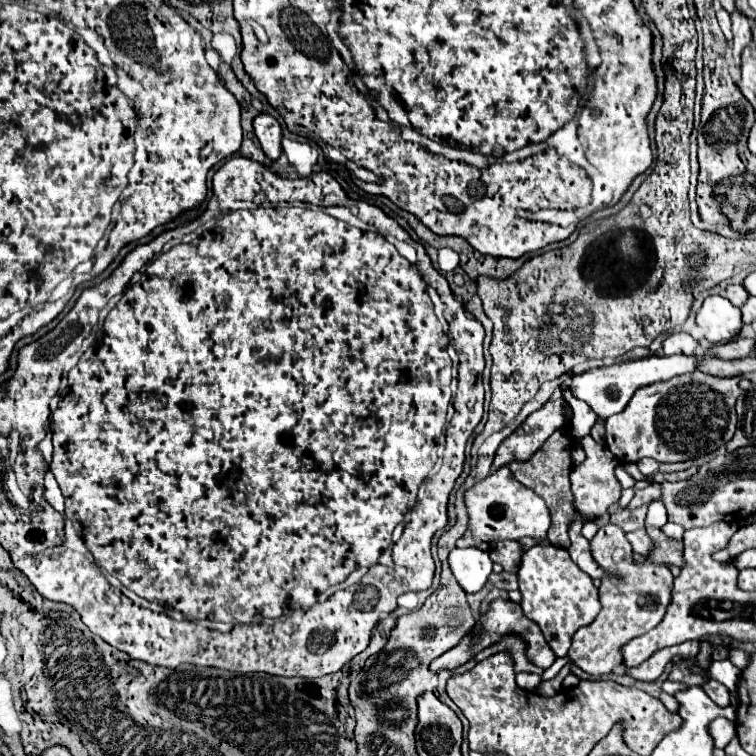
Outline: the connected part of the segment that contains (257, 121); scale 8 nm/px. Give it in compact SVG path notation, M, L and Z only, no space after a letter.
M258 114L254 118L254 132L262 144L262 150L268 158L276 160L280 154L282 154L282 146L280 146L280 140L282 140L282 130L280 130L280 124L274 116L270 114Z

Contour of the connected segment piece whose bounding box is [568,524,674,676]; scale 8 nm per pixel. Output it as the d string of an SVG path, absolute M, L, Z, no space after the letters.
M616 524L602 526L590 540L590 546L594 560L610 574L616 574L616 578L602 578L600 586L602 610L592 624L576 630L568 656L584 672L592 676L602 676L618 670L624 664L622 660L618 660L618 652L626 642L648 632L662 620L666 606L670 602L674 576L666 566L652 566L652 564L634 566L632 548L624 536L624 530L618 528Z

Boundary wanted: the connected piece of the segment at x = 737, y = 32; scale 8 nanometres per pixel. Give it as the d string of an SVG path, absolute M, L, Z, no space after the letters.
M734 10L730 16L732 16L732 34L734 34L732 50L734 50L734 60L738 62L738 60L740 60L742 50L752 42L750 20L748 20L744 14L740 14L738 10Z

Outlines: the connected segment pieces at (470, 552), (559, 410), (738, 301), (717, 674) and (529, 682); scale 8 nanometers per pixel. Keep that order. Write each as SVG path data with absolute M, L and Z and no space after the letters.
M454 548L448 560L456 580L468 594L478 592L492 574L490 554L478 548Z
M556 398L546 402L540 410L530 414L512 436L508 436L500 448L496 450L496 458L492 464L492 472L500 466L508 464L512 458L524 460L530 458L532 452L536 452L546 438L558 430L558 426L564 422L564 400Z
M728 286L726 288L726 298L732 300L736 306L744 306L744 302L748 300L748 292L744 286Z
M716 660L710 664L706 680L710 680L710 678L716 678L718 681L733 680L733 687L736 689L740 676L742 676L742 672L730 660Z
M518 672L516 674L516 684L524 690L536 690L542 682L542 676L538 674L530 674L530 672Z

